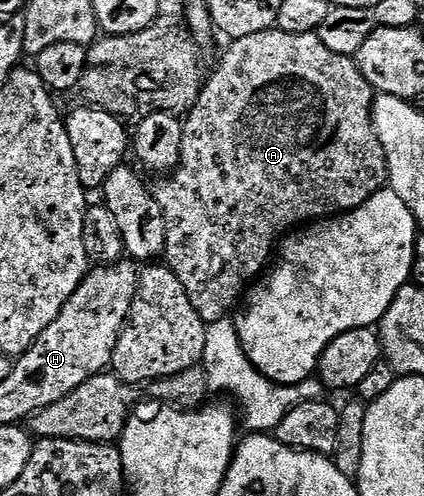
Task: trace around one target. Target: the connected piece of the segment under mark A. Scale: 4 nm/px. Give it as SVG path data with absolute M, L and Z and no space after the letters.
M271 28L264 32L256 32L252 36L235 38L229 45L230 47L223 52L218 67L211 74L209 71L208 77L202 83L202 89L198 92L197 100L185 115L182 123L184 140L180 144L180 160L177 168L169 176L163 177L159 181L162 183L158 187L154 186L152 190L154 198L163 209L164 224L167 225L165 261L170 271L180 280L180 284L184 284L188 292L188 300L192 300L192 308L196 308L202 321L207 324L225 319L230 314L229 310L234 305L235 307L239 305L247 287L267 269L283 236L303 224L313 224L321 219L333 218L360 208L364 200L368 200L377 190L387 185L390 177L384 148L374 131L376 91L370 87L368 80L364 80L354 58L340 56L340 52L332 52L316 32L293 34Z

